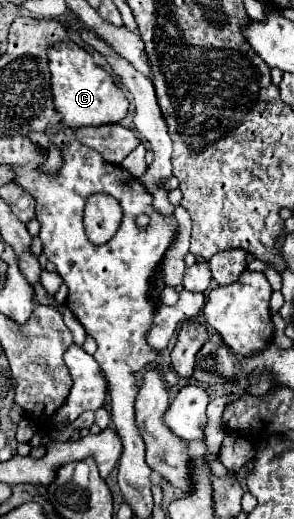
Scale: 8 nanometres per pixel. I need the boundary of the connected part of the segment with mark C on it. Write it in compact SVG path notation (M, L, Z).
M61 41L49 49L51 69L51 93L61 123L67 129L117 125L129 109L129 101L115 79L99 65L95 65L91 53L75 45L73 41Z

